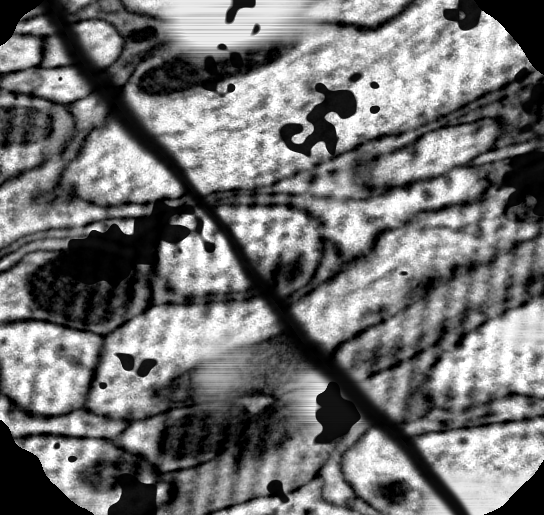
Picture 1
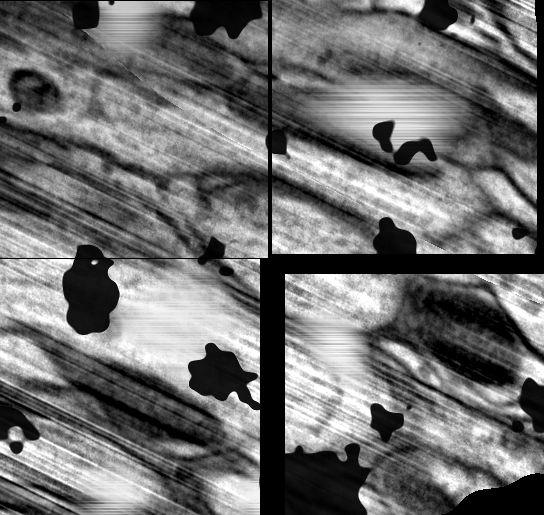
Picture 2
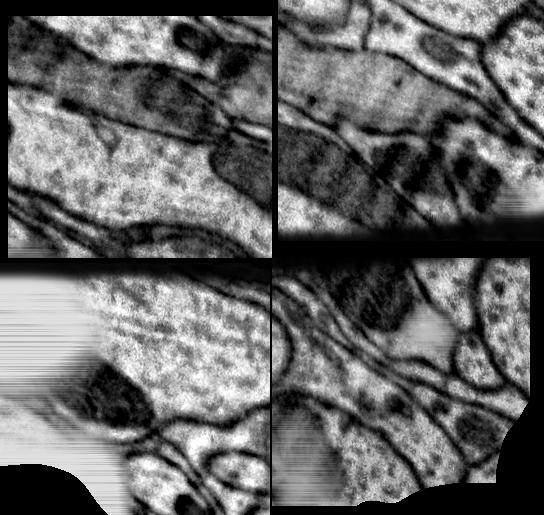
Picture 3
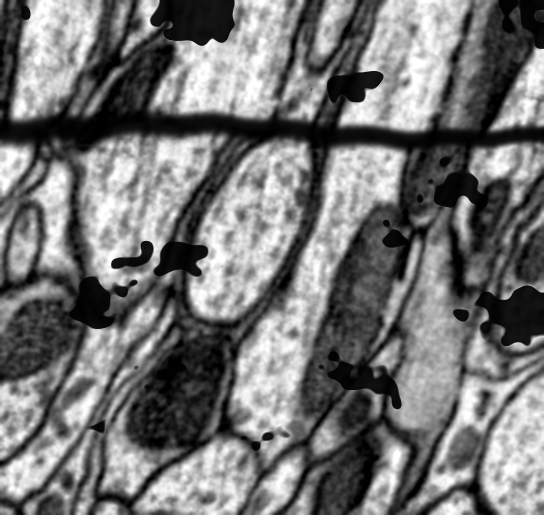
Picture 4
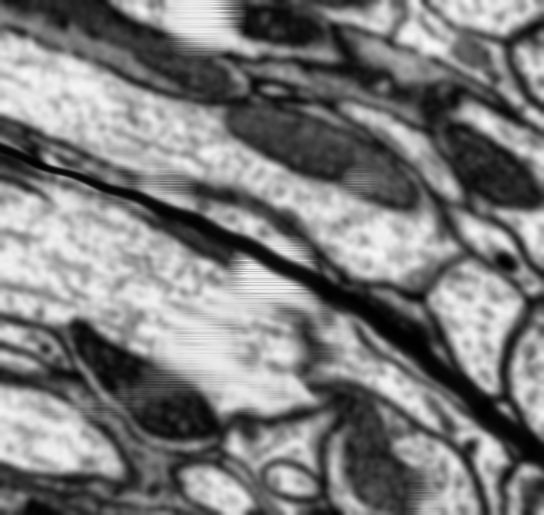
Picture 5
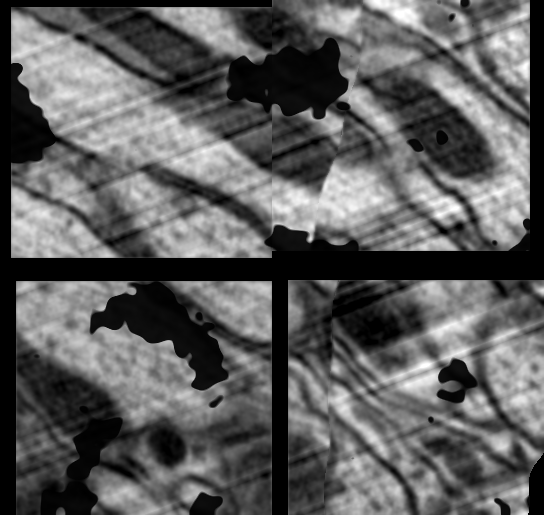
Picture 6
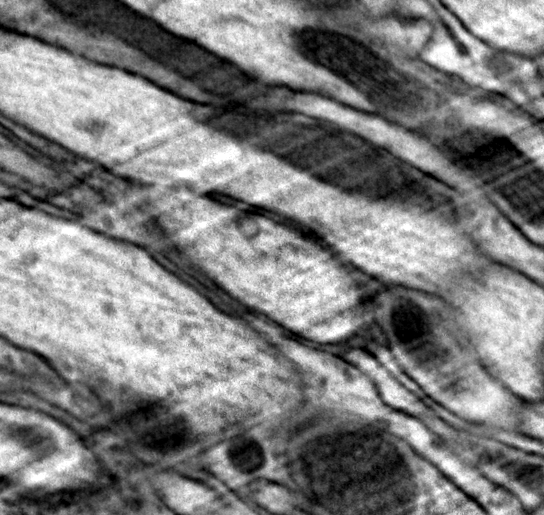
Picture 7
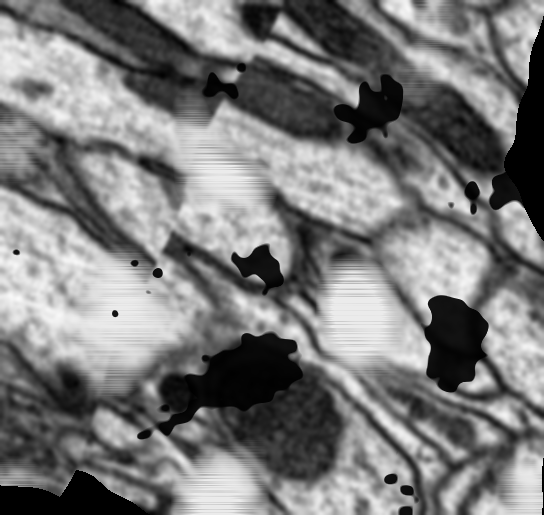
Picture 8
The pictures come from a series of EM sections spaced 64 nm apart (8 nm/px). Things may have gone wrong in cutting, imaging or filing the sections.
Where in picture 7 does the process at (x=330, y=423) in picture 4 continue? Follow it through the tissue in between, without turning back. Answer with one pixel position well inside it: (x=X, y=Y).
(x=404, y=145)

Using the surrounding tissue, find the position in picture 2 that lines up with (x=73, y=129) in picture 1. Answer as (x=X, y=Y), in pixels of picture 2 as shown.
(x=394, y=468)

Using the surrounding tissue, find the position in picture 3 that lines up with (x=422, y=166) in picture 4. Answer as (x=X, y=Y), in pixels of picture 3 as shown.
(x=166, y=115)

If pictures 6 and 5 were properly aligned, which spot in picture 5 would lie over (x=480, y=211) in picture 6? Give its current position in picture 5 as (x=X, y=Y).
(x=523, y=238)

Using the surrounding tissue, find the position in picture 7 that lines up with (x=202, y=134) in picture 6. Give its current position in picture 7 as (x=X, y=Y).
(x=259, y=157)

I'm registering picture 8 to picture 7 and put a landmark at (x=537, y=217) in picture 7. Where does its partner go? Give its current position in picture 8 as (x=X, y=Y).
(x=484, y=174)

